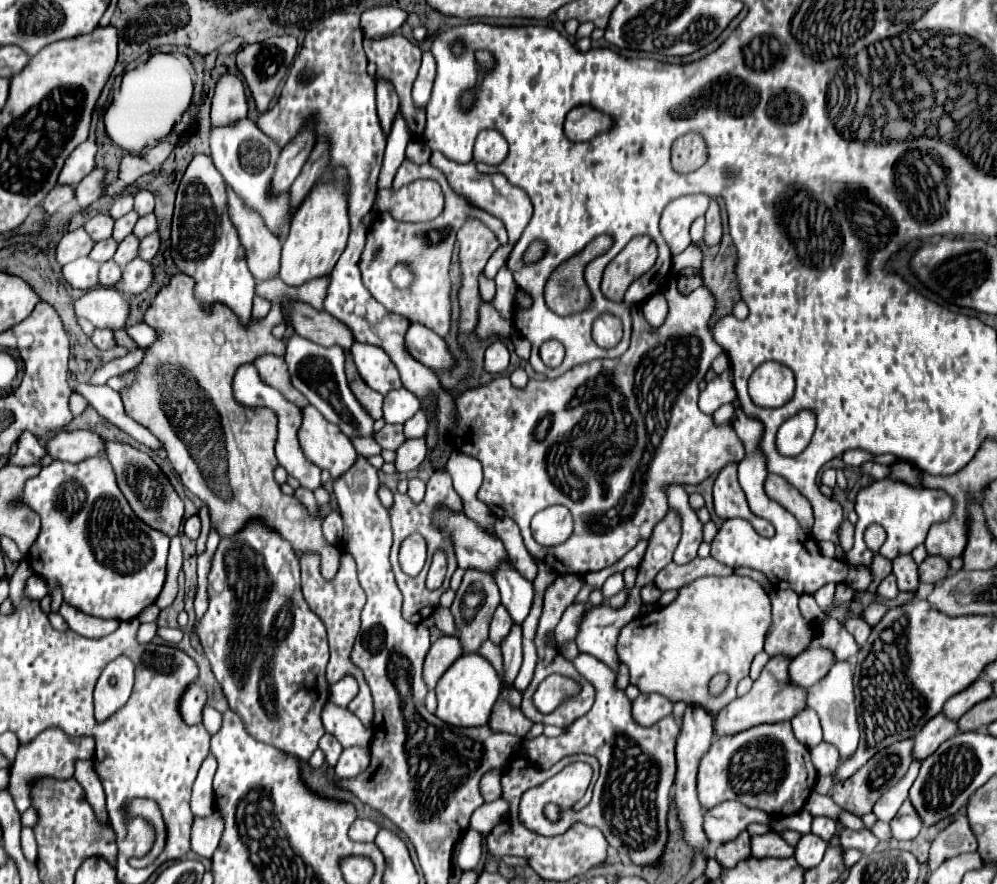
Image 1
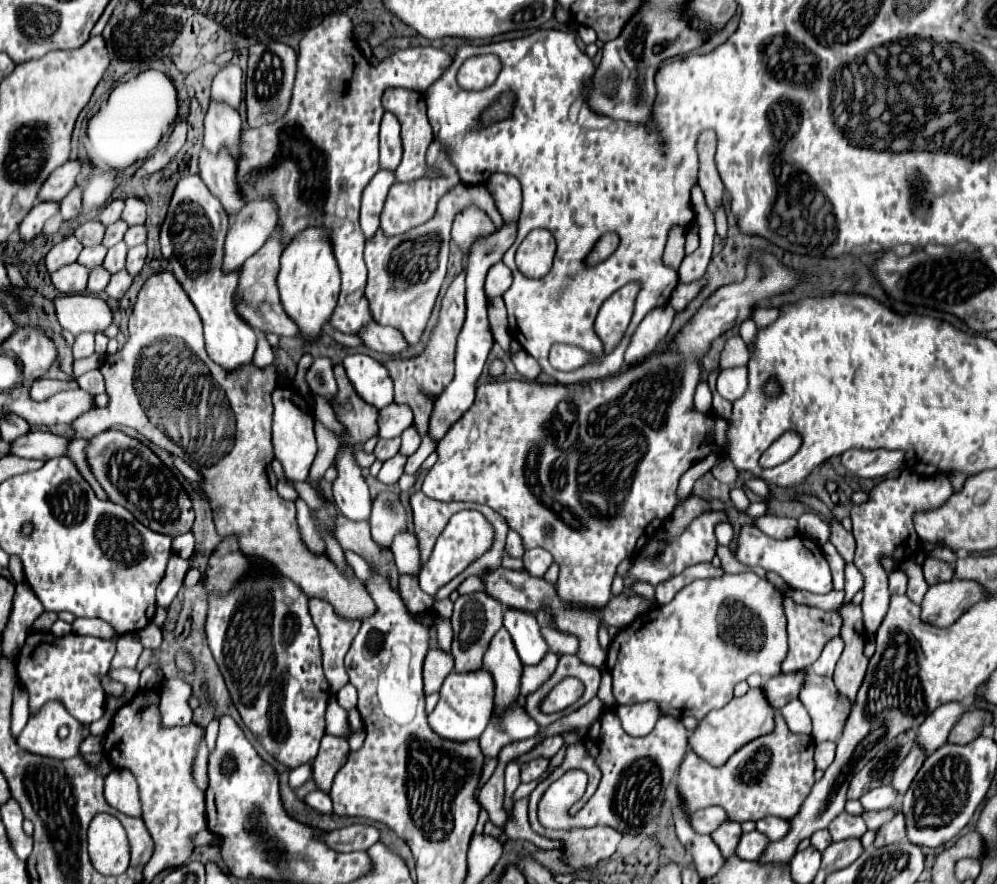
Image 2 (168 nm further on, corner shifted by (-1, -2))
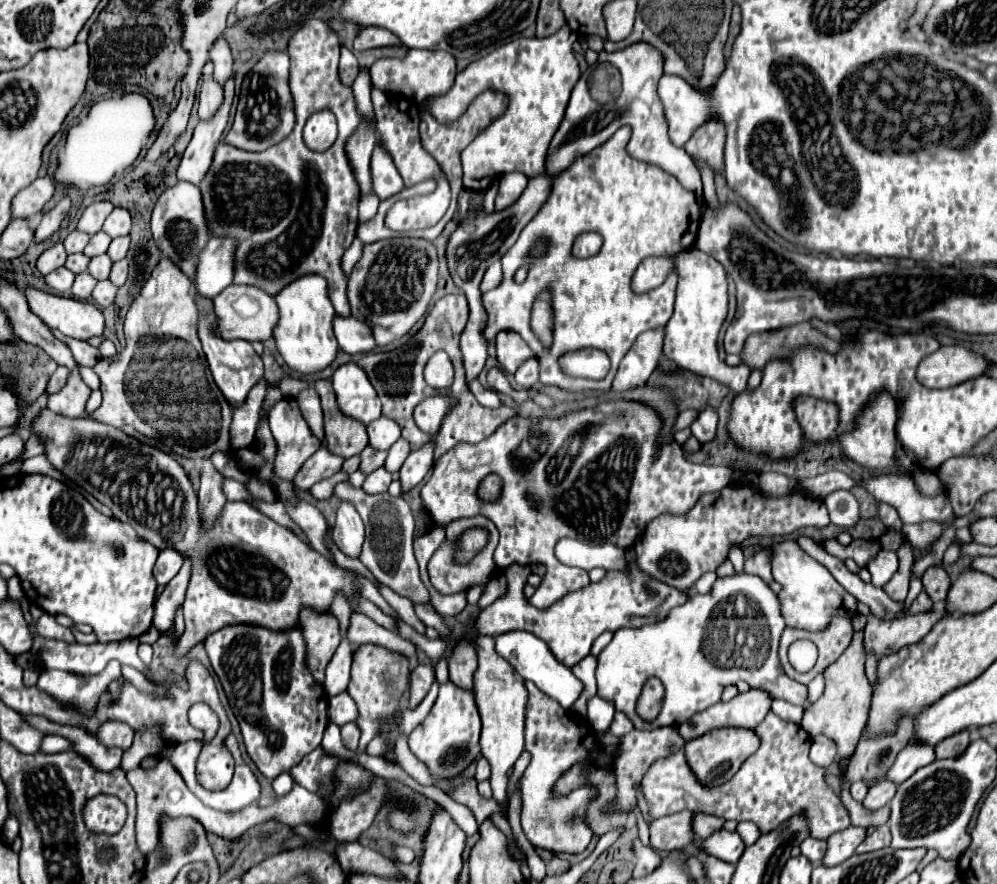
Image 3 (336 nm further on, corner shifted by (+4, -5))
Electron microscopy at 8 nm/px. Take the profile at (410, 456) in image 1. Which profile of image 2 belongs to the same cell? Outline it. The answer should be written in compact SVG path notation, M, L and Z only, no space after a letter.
M399 454L393 456L393 460L387 460L383 464L383 468L377 474L377 480L383 482L383 484L395 484L401 478L401 474L403 474L405 462L407 462L405 456L399 456Z

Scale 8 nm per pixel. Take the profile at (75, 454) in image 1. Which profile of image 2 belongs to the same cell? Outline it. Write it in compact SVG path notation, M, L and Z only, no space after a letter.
M31 430L25 436L19 436L11 442L9 454L21 456L21 458L37 458L37 460L49 460L55 456L63 456L69 440L65 436L57 436L43 430Z

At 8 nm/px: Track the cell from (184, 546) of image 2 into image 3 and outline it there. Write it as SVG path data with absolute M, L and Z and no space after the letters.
M166 547L160 551L156 567L154 567L154 577L160 585L166 585L182 567L184 557L180 551L176 551L174 547Z

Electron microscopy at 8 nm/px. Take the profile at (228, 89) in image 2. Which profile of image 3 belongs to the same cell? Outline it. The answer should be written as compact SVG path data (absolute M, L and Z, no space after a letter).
M218 39L210 49L210 59L214 63L214 79L218 85L226 85L226 81L234 75L234 61L228 49L228 43L224 39Z

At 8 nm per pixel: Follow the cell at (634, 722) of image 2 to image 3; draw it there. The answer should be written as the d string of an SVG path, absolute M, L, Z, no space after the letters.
M616 713L616 715L614 715L614 721L612 721L612 725L610 725L610 733L612 733L612 735L620 737L620 735L626 735L628 731L632 731L632 729L634 729L634 725L632 725L632 721L628 719L628 715L624 715L624 713Z

